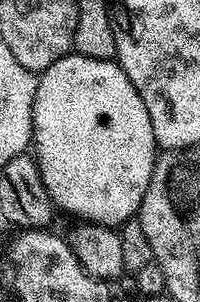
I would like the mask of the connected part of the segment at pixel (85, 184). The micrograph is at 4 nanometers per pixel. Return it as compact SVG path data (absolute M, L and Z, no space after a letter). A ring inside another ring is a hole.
M77 54L61 56L52 66L48 66L38 76L38 89L32 106L32 122L34 123L34 138L32 141L32 155L38 161L38 169L42 175L44 186L48 190L50 200L55 209L67 212L70 216L78 216L79 221L91 224L103 224L109 228L121 226L128 220L137 217L138 208L144 198L144 190L148 190L148 182L152 178L152 170L156 159L156 145L152 134L152 118L148 118L148 110L144 110L144 98L136 94L136 86L128 82L128 74L114 60L93 60Z

